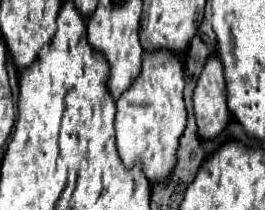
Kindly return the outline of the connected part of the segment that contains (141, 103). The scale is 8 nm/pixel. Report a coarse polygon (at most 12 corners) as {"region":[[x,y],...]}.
{"region":[[144,54],[116,102],[126,168],[174,172],[186,128],[182,60]]}

